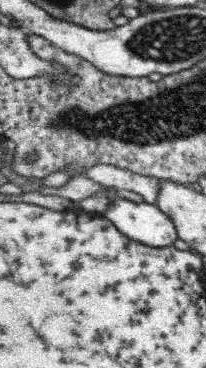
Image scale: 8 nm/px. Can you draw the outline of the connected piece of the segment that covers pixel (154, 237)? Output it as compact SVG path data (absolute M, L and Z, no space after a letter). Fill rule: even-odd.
M116 196L101 216L106 217L125 237L151 247L170 246L178 238L172 219L159 206L135 203Z

